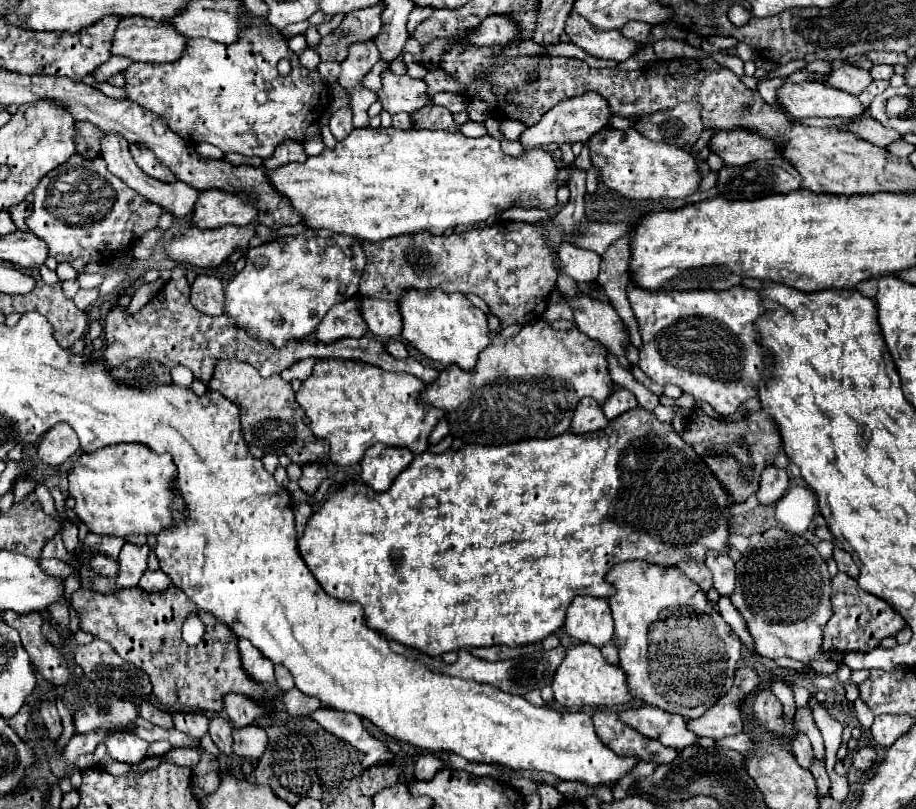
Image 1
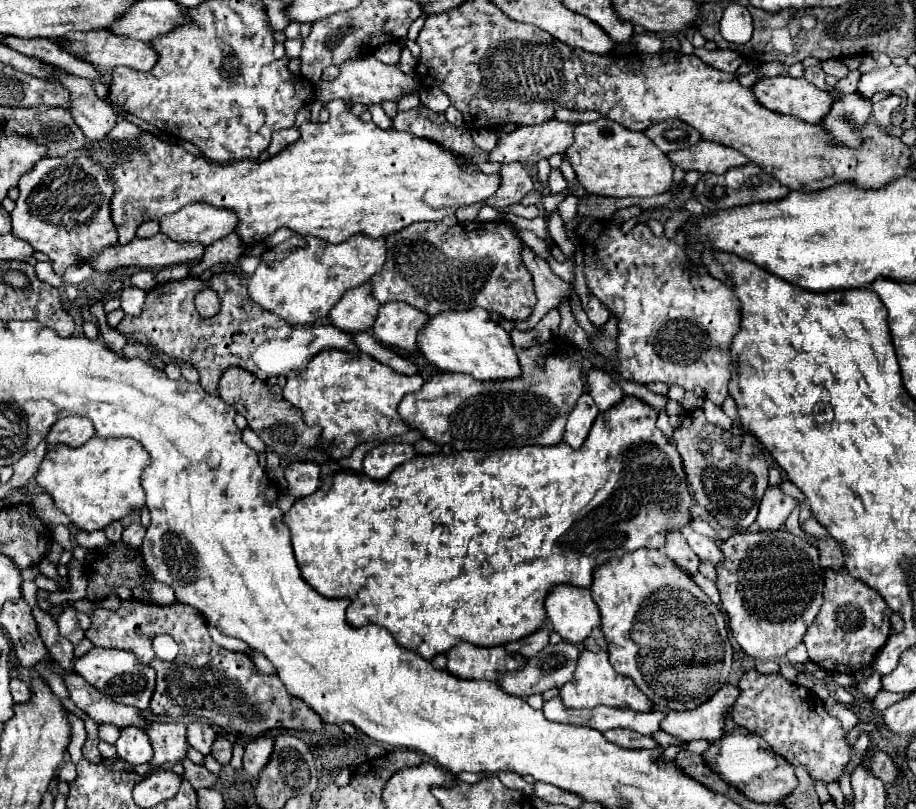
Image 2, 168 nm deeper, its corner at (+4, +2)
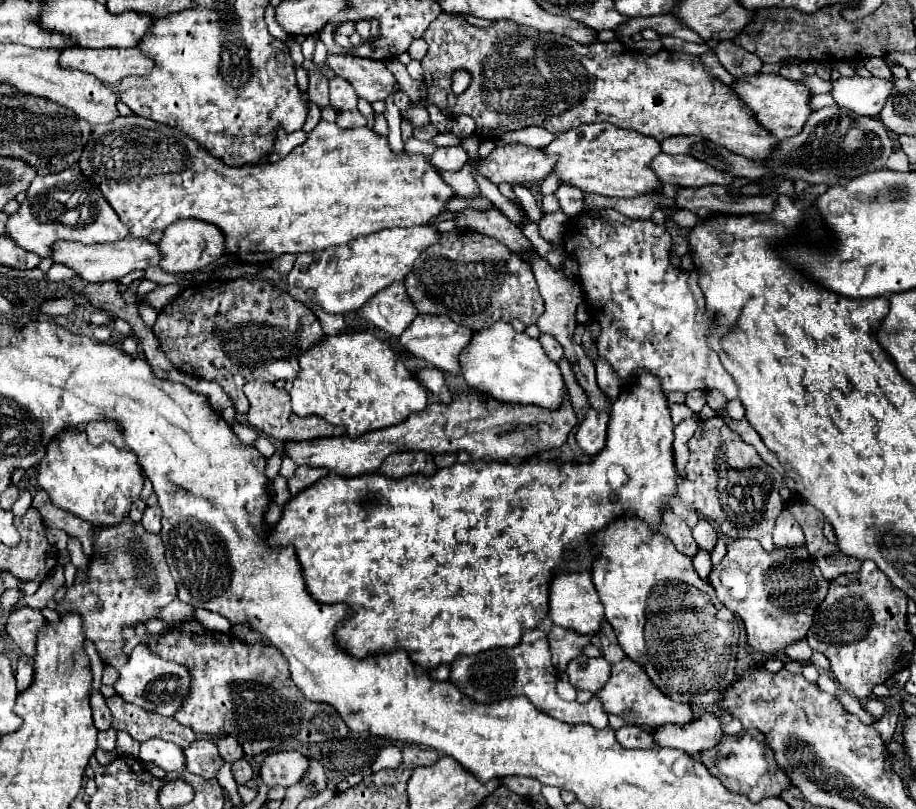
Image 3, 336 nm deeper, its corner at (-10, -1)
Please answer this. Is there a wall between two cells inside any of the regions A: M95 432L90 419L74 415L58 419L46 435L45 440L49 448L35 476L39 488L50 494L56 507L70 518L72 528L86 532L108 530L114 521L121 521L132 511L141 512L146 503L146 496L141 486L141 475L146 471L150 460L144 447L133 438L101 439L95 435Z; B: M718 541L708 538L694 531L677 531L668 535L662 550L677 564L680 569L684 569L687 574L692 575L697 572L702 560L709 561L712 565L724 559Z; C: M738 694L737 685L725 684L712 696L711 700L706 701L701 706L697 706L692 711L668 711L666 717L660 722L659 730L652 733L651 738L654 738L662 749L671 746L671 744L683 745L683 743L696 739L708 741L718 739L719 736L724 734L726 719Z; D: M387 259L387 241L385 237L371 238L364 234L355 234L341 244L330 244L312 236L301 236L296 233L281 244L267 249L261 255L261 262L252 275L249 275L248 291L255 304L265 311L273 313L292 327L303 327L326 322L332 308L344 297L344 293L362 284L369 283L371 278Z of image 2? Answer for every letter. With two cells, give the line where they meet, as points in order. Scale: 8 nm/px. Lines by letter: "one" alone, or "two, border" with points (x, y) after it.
A: two, border (94, 436), (78, 447), (72, 447), (66, 443), (56, 443), (48, 446)
B: two, border (685, 533), (688, 547), (700, 561)
C: two, border (659, 729), (669, 733), (682, 743)
D: one

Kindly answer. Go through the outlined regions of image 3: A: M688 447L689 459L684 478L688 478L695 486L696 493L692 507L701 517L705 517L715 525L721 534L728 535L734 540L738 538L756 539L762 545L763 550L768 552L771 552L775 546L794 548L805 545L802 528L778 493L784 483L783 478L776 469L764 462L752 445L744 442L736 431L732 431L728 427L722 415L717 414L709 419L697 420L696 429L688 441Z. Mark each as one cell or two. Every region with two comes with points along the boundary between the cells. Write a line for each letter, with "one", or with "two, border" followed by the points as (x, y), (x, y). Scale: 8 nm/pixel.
A: two, border (785, 504), (777, 515), (772, 527), (772, 542), (774, 546)

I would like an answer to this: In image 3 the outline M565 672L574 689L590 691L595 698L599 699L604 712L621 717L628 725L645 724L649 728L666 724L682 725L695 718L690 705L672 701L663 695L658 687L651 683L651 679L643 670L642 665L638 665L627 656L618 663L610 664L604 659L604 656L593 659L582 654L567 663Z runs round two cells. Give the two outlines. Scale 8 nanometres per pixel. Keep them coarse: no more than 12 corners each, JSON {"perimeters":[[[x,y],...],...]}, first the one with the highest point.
{"perimeters":[[[582,654],[567,663],[574,689],[595,694],[609,678],[604,656]],[[627,656],[594,695],[628,725],[682,725],[690,705],[672,701]]]}

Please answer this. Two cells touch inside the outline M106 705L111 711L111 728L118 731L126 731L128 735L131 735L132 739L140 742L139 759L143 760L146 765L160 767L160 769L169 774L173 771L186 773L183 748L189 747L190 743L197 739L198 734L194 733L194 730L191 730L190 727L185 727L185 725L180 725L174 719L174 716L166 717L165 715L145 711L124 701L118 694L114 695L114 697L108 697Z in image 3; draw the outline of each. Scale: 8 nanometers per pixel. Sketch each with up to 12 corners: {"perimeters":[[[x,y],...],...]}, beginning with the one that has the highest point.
{"perimeters":[[[108,697],[111,728],[135,741],[158,738],[186,748],[198,737],[174,716]],[[153,738],[140,742],[139,759],[169,774],[186,773],[183,748]]]}

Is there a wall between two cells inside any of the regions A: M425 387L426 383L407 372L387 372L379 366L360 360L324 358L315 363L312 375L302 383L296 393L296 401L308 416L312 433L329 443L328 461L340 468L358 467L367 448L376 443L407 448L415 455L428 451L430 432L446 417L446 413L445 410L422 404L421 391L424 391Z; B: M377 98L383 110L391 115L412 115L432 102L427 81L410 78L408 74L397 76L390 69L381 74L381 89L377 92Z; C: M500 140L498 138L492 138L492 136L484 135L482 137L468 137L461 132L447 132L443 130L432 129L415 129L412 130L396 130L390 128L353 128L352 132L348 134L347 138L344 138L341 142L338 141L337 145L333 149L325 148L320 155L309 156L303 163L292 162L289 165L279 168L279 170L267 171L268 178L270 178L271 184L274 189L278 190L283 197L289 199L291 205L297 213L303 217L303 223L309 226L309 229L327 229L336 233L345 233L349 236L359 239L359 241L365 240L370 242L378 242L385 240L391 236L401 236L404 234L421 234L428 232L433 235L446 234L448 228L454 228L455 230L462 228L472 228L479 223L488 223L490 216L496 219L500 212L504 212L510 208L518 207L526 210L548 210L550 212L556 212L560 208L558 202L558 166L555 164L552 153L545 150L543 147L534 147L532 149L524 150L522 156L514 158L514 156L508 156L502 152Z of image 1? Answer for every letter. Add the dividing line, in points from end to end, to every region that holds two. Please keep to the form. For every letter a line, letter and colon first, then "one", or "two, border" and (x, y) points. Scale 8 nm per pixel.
A: one
B: one
C: one

